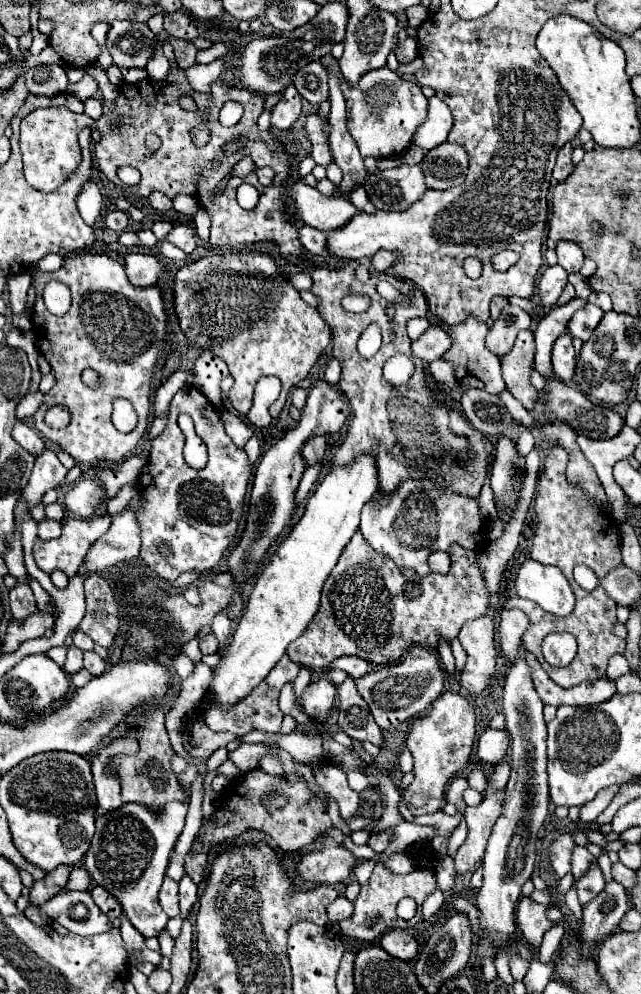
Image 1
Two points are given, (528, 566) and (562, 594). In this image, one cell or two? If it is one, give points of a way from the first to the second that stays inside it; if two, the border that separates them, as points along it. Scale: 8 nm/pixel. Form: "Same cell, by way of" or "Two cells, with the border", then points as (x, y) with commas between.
Same cell, by way of (544, 584)

